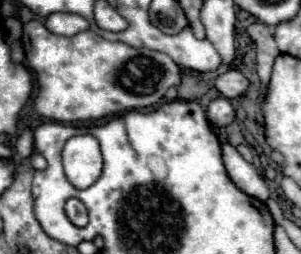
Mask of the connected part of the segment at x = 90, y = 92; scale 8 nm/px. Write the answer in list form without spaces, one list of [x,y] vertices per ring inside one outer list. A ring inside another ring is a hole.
[[[30,20],[24,24],[22,48],[26,66],[38,80],[34,110],[56,122],[98,120],[110,114],[154,106],[170,86],[178,86],[182,80],[180,68],[168,54],[110,42],[92,30],[66,38],[52,34],[40,20]]]

